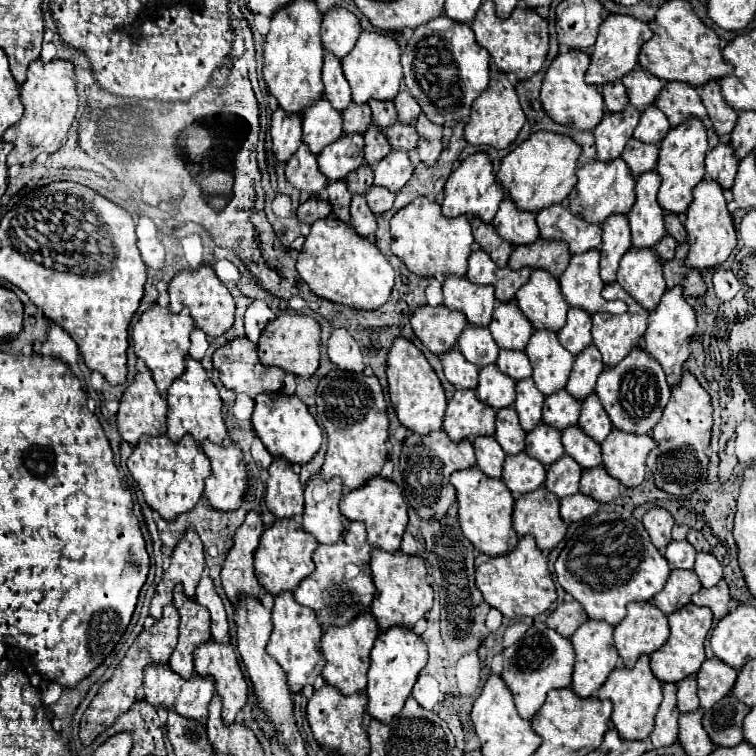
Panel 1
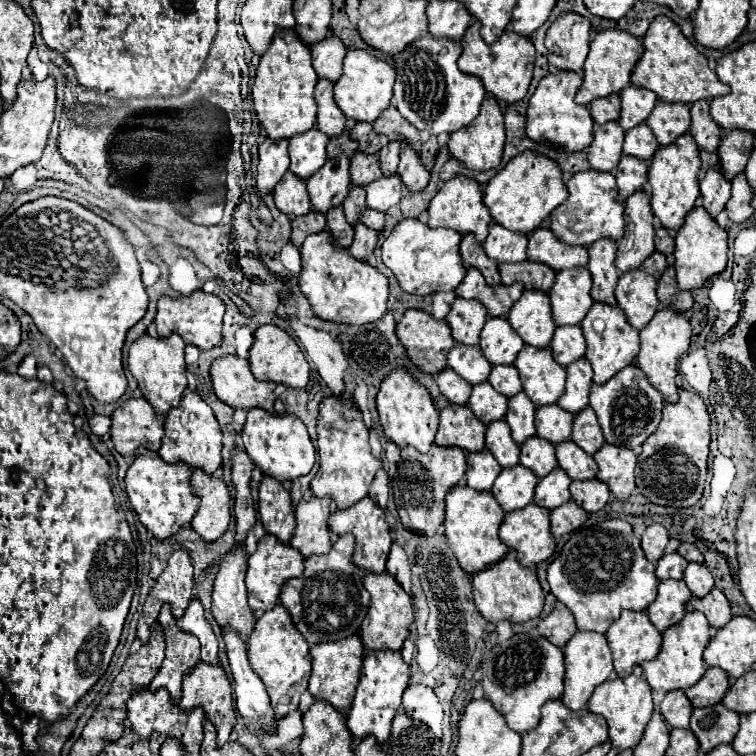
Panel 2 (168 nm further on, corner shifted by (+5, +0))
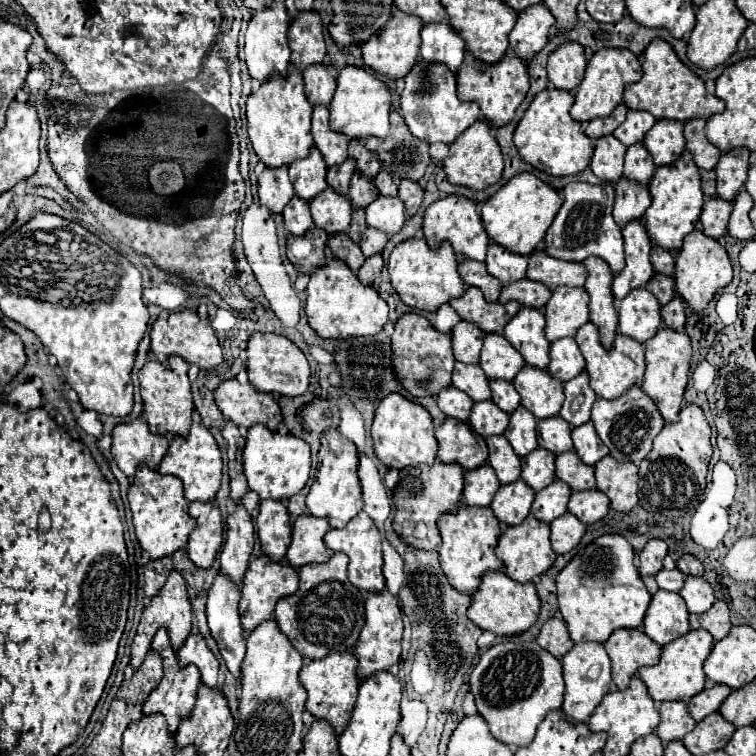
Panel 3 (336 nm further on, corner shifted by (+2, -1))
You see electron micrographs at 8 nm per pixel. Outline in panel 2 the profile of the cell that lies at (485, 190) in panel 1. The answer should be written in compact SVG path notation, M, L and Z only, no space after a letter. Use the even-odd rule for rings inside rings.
M456 175L454 179L446 181L440 189L440 193L436 193L436 197L430 201L430 207L428 207L428 227L448 227L448 229L454 229L456 233L460 235L466 235L466 233L472 233L474 239L478 243L484 243L484 239L488 237L488 227L490 227L490 221L492 217L488 217L488 211L486 211L486 205L482 201L482 191L480 191L480 185L464 175Z

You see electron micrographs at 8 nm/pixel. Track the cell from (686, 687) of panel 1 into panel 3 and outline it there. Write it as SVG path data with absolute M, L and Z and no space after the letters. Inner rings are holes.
M671 700L663 702L659 706L661 722L657 726L657 736L667 744L671 740L681 740L687 732L695 728L695 720L691 718L687 704L683 700Z

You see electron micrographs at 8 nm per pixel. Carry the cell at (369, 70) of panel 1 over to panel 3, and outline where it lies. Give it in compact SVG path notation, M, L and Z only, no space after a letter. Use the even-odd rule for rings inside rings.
M345 66L337 76L337 90L329 104L333 130L343 132L349 138L367 136L387 136L389 134L389 112L391 112L391 92L385 82L377 78L375 72L361 66Z

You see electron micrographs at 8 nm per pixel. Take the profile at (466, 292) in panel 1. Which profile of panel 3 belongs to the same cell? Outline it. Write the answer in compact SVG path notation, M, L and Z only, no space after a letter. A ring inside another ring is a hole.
M457 322L457 326L451 332L453 336L453 354L459 362L477 364L479 362L479 350L483 346L483 330L479 326L471 326L471 322Z

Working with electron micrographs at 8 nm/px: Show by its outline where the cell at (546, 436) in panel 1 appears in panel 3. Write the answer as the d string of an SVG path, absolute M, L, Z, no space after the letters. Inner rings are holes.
M535 448L527 458L521 458L523 468L521 468L521 478L535 490L539 492L545 488L549 482L555 480L555 454L543 448Z

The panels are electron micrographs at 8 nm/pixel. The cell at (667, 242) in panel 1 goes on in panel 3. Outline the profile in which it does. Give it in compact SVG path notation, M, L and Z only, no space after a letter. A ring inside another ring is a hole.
M653 274L651 282L647 282L645 286L649 292L653 292L659 300L659 304L667 304L667 300L673 298L673 276L665 276L665 274Z

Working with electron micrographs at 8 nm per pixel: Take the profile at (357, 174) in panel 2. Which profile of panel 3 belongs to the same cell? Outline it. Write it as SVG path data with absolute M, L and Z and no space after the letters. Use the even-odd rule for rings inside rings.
M355 172L347 196L351 198L353 208L365 208L379 196L379 190L375 190L375 182L371 178L363 178L363 174Z

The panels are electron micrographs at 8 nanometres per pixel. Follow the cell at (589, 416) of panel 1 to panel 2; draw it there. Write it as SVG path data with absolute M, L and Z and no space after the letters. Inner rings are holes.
M590 407L580 411L574 417L574 427L572 427L572 437L570 437L580 449L584 449L588 455L594 455L602 445L604 445L604 435L602 429L596 421L596 415Z

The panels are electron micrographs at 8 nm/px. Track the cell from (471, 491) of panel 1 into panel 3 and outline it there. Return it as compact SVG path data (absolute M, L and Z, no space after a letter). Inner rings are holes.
M459 502L459 506L451 510L451 514L441 514L437 526L443 538L443 544L439 546L441 568L449 582L453 584L453 588L457 588L459 592L471 596L479 588L485 570L503 568L503 562L499 562L495 554L495 546L501 536L501 522L495 518L495 514L491 514L489 506L487 508L463 506L463 502Z

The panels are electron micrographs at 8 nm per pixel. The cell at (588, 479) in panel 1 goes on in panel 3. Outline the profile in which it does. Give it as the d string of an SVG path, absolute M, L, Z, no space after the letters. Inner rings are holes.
M581 490L573 492L569 498L569 512L575 514L581 522L593 524L607 516L609 512L609 502L605 494L599 494L599 490Z

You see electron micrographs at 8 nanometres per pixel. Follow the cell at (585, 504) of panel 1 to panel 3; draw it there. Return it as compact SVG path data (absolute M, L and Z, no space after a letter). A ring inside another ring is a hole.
M571 512L563 514L563 518L557 518L551 526L551 546L557 554L565 554L571 548L575 548L585 534L585 524L579 522Z

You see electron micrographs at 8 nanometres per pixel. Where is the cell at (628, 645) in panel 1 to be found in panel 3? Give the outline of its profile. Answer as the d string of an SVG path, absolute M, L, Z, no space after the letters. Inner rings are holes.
M619 628L603 646L609 652L613 664L613 682L619 690L627 688L631 676L641 666L657 664L661 656L661 646L657 642L651 642L651 638L647 638L647 634L643 634L639 628Z

